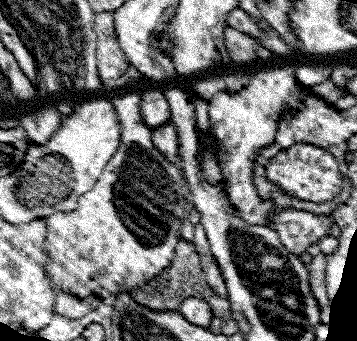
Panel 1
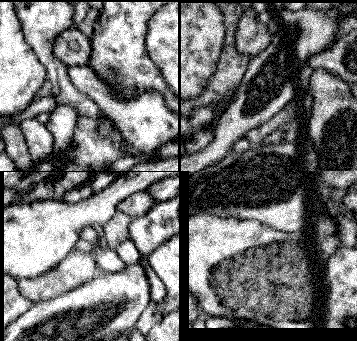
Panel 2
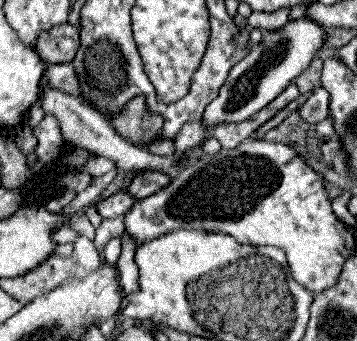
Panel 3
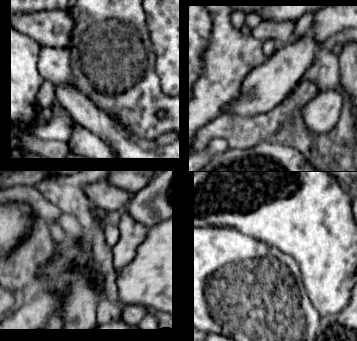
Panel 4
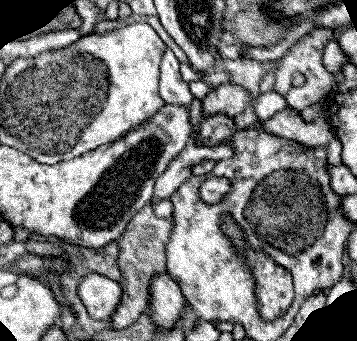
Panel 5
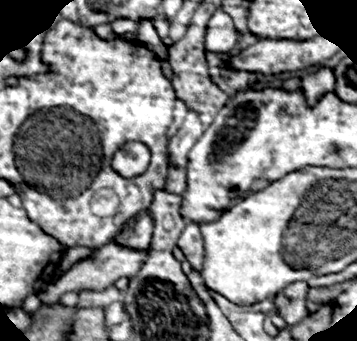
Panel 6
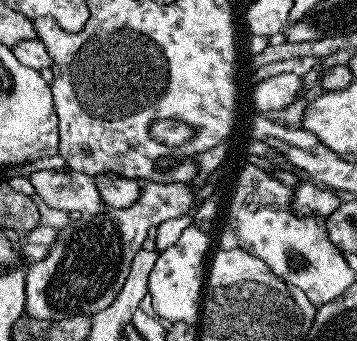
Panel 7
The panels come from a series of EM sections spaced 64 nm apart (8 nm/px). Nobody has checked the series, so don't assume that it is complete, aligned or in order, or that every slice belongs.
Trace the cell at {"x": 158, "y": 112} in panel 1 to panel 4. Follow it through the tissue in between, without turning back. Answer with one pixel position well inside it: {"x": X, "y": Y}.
{"x": 103, "y": 194}

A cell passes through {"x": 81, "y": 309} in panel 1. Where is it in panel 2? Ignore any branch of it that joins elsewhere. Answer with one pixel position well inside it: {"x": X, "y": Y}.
{"x": 349, "y": 227}

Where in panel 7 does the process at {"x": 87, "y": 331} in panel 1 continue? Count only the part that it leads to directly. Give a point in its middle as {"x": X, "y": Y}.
{"x": 308, "y": 202}

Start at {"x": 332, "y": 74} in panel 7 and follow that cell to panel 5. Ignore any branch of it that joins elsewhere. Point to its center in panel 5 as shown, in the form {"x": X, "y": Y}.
{"x": 54, "y": 339}

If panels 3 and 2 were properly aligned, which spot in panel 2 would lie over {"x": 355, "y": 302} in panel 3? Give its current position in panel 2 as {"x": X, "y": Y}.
{"x": 343, "y": 295}

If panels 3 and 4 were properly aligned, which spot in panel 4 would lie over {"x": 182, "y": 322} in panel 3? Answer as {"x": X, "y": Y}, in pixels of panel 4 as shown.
{"x": 201, "y": 314}

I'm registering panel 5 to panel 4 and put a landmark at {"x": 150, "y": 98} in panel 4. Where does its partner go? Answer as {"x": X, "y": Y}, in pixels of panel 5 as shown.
{"x": 232, "y": 196}

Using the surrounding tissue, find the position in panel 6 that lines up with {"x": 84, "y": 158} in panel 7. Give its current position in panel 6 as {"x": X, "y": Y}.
{"x": 89, "y": 235}

